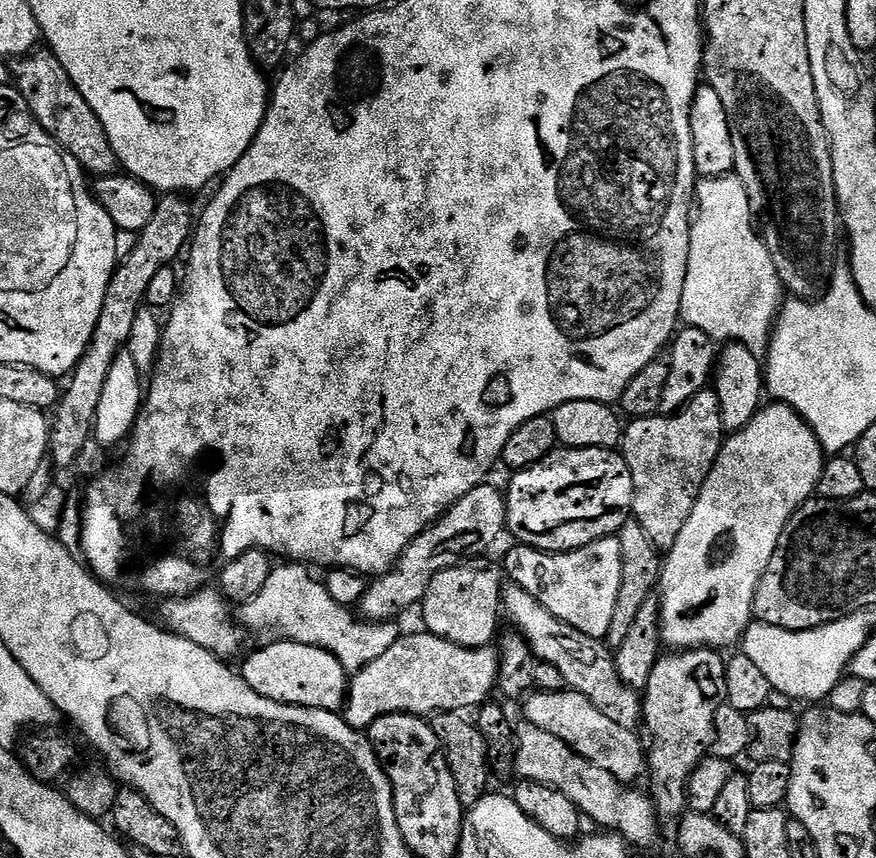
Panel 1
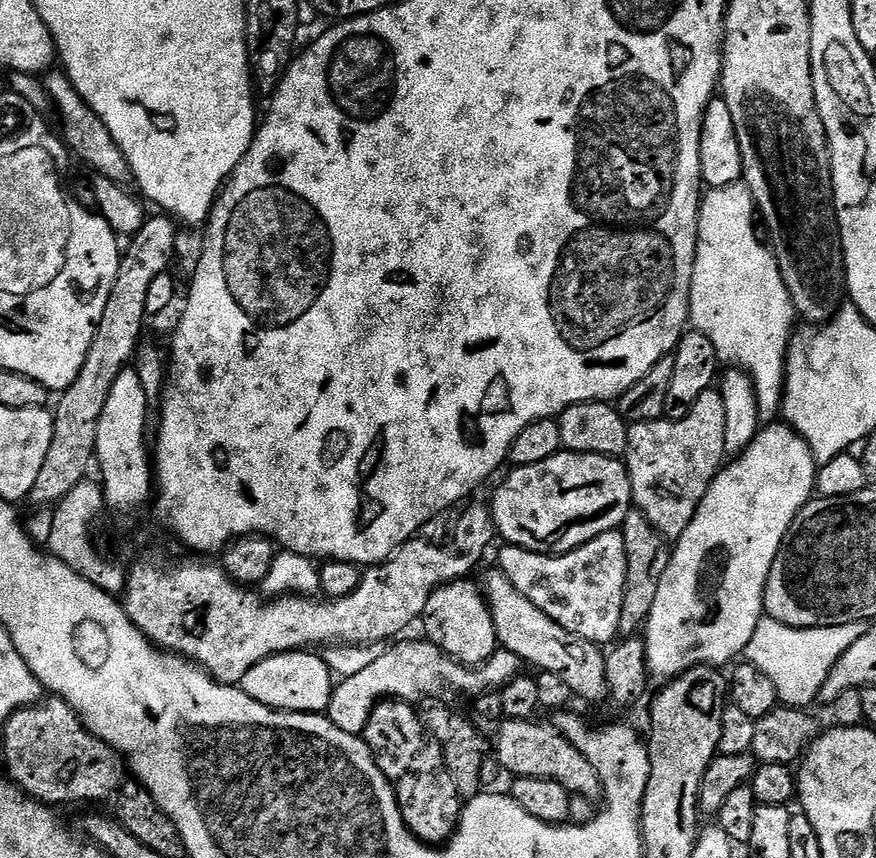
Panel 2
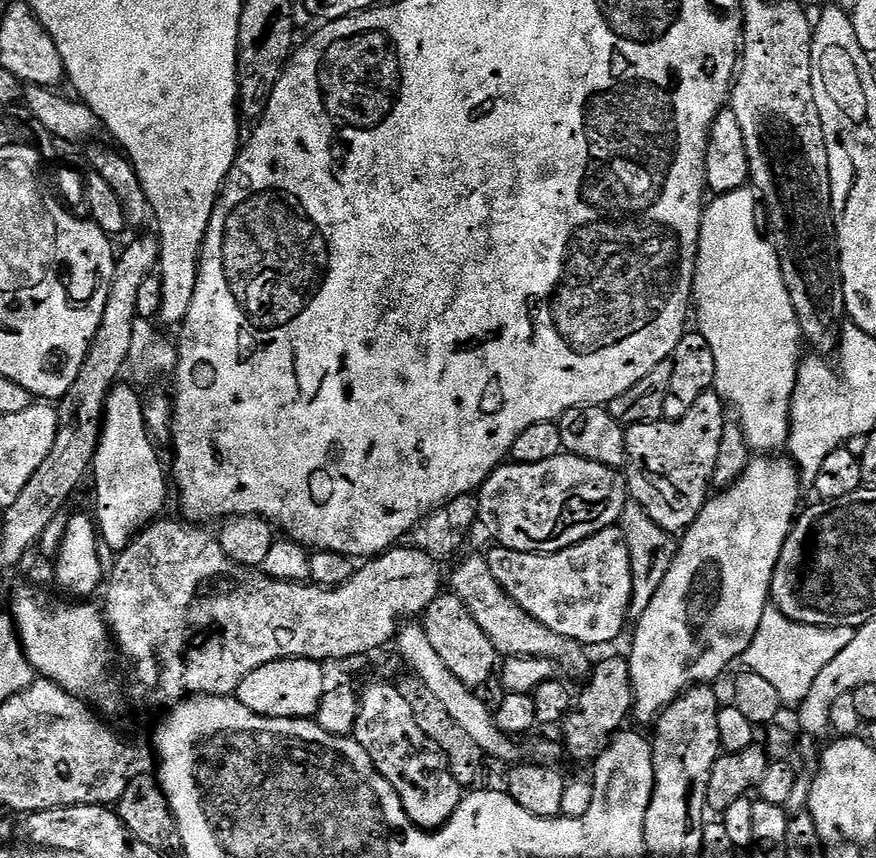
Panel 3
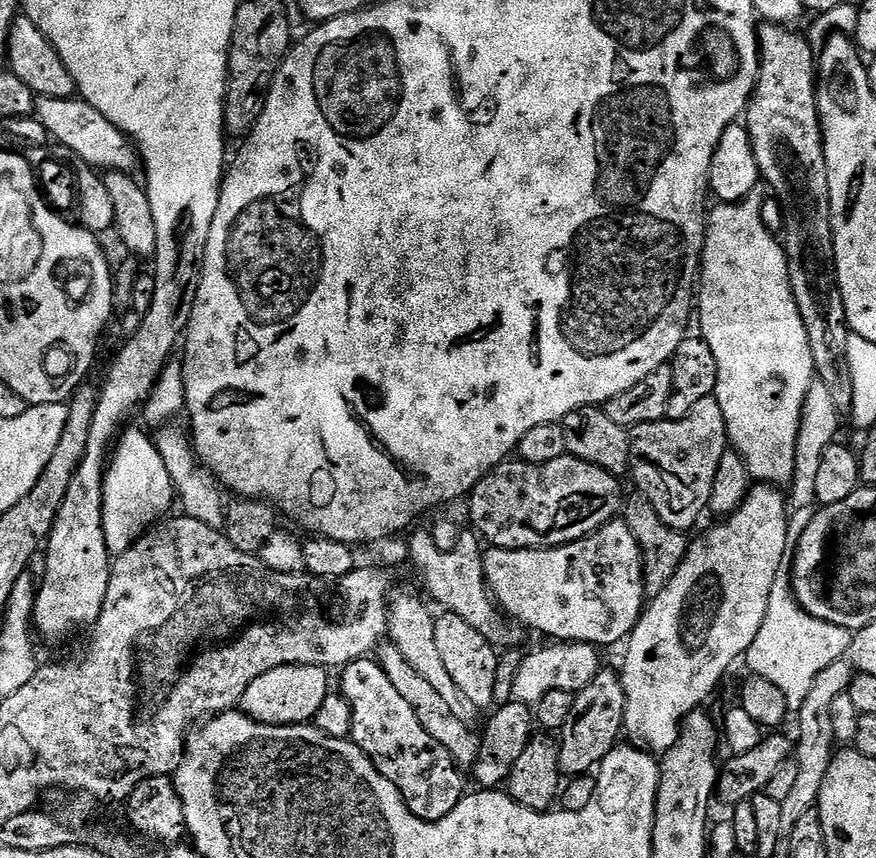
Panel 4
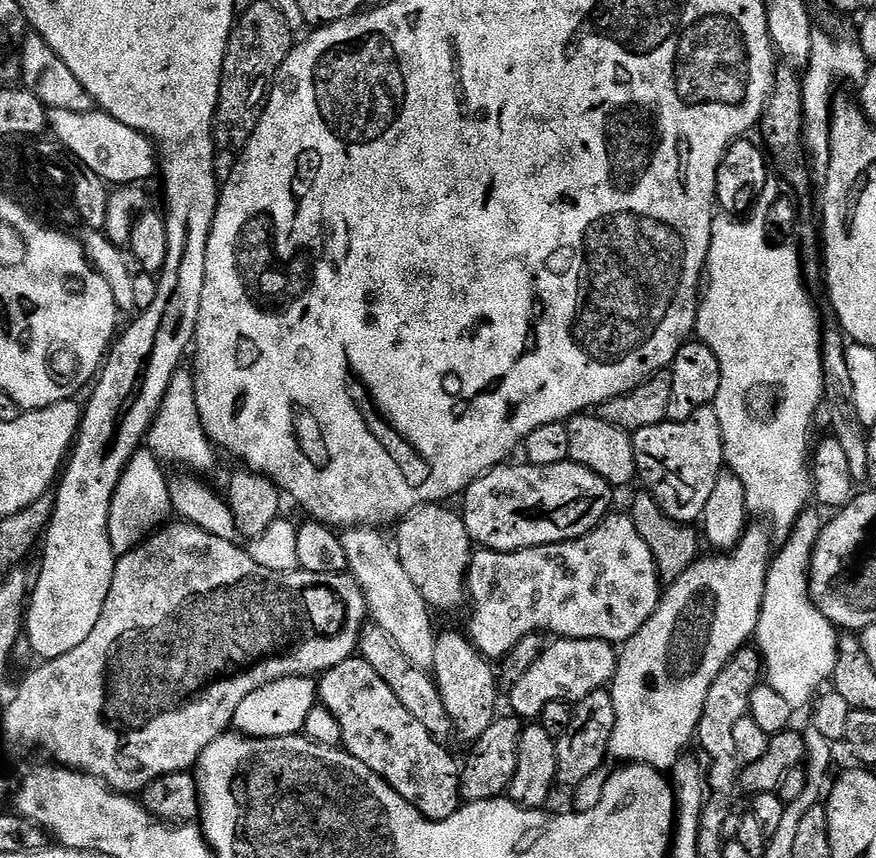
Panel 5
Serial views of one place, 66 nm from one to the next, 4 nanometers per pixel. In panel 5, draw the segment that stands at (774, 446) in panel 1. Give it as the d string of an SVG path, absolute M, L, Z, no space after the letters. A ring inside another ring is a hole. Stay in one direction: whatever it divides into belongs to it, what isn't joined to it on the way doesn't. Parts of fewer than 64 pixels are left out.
M748 526L744 530L744 535L737 542L735 548L731 551L725 551L723 554L710 554L703 558L698 558L686 570L686 574L682 574L676 580L671 581L663 589L660 604L654 610L654 614L642 626L642 630L638 630L638 634L634 634L628 639L628 643L623 645L622 651L619 653L616 662L616 674L612 678L610 691L612 701L614 702L614 734L610 738L610 746L608 751L611 759L616 762L627 762L629 764L648 764L657 770L670 770L680 761L680 757L689 751L688 743L693 743L694 737L697 735L700 719L702 718L702 710L706 702L706 694L710 690L710 686L714 686L714 678L718 678L718 674L722 671L729 660L732 659L734 653L740 651L755 637L756 627L758 626L758 618L760 617L760 607L762 606L762 598L766 590L766 578L768 577L768 566L774 556L774 542L770 537L769 531L765 528L753 528Z

